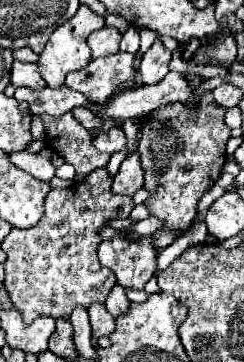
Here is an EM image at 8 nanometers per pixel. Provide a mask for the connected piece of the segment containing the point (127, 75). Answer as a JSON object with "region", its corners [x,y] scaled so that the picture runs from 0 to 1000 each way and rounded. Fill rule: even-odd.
{"region":[[[500,141],[451,157],[377,163],[344,191],[270,207],[270,240],[344,257],[344,268],[385,290],[434,285],[475,240],[557,218],[566,191],[549,169],[557,152]]]}

